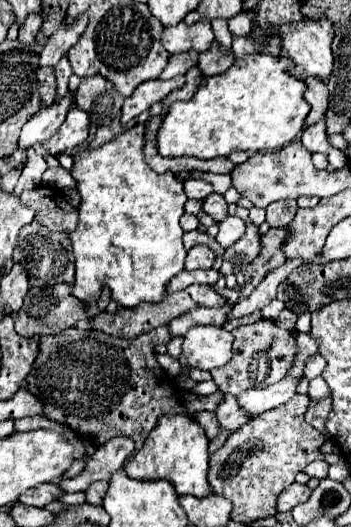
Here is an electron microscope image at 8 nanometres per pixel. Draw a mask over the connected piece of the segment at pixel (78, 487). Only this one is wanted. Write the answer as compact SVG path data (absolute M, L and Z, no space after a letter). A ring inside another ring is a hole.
M112 437L110 441L102 443L96 453L88 459L82 473L72 479L60 481L60 491L76 493L88 489L94 481L108 481L108 477L124 465L128 455L134 451L134 441L130 437Z

